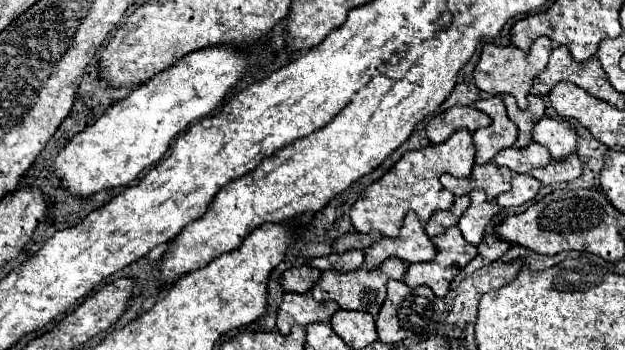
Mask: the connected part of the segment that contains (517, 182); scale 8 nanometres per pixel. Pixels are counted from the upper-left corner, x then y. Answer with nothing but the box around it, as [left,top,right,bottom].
[496,175,542,207]

